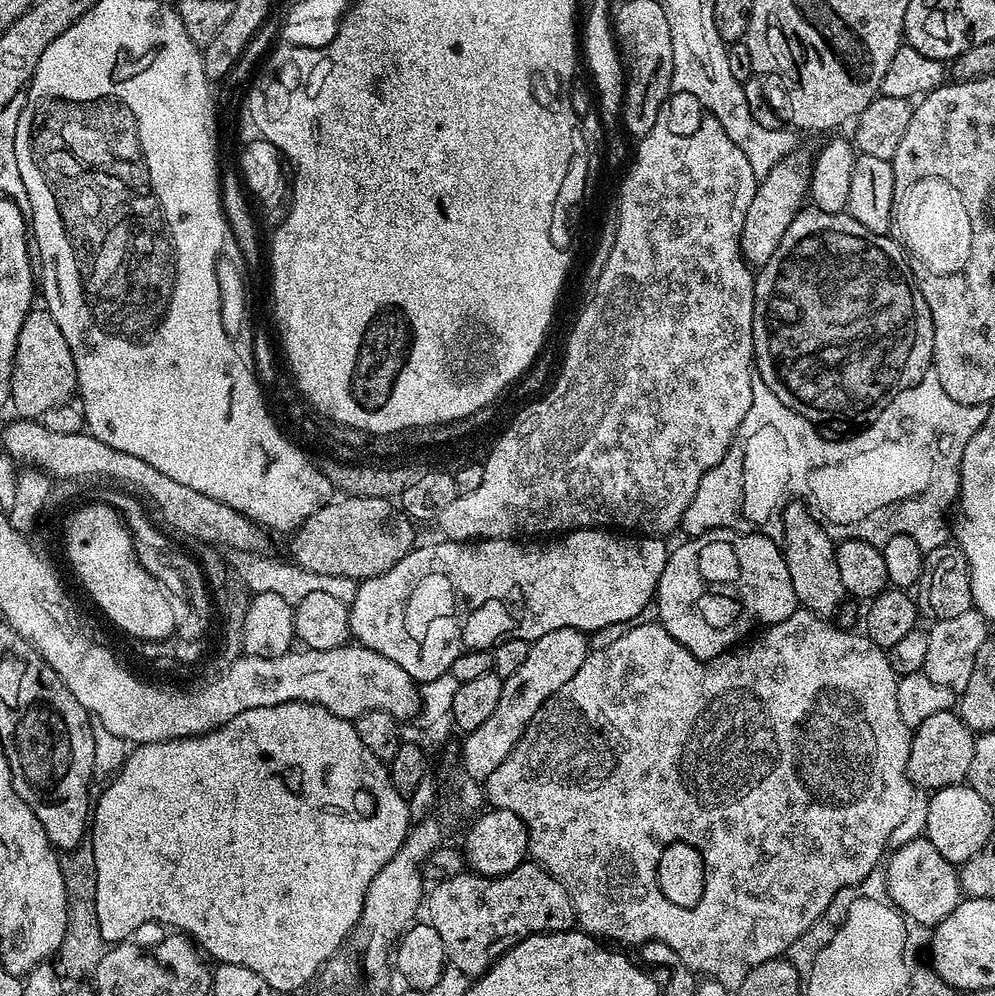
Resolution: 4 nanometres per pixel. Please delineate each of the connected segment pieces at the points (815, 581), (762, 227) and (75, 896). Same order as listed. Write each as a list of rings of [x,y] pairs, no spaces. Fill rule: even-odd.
[[[790,502],[780,517],[782,551],[786,570],[790,570],[790,582],[794,582],[796,603],[801,609],[813,612],[816,616],[832,618],[846,600],[842,577],[838,574],[836,544],[824,525],[814,518],[803,502]]]
[[[793,154],[784,160],[778,161],[757,183],[754,202],[746,210],[746,219],[742,221],[742,234],[740,235],[740,252],[752,266],[763,266],[770,262],[774,250],[782,242],[782,234],[790,230],[790,222],[805,207],[809,199],[808,182],[810,179],[810,168],[807,163],[799,160],[799,155]]]
[[[81,843],[63,863],[64,881],[67,892],[66,934],[58,953],[59,971],[67,978],[82,978],[91,975],[108,953],[109,945],[101,936],[97,912],[97,866],[94,865],[93,848],[89,843]]]

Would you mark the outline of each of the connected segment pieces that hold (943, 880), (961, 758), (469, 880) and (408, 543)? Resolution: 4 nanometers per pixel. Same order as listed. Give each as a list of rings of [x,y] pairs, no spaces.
[[[920,834],[913,836],[916,837],[906,841],[893,856],[891,853],[887,857],[888,869],[882,883],[888,890],[889,901],[913,925],[935,926],[941,924],[961,902],[960,874],[957,865],[938,854],[938,846],[934,846],[934,842]]]
[[[949,710],[926,718],[922,726],[914,729],[910,742],[908,777],[913,789],[935,790],[965,783],[968,779],[970,762],[974,762],[975,745],[976,736],[961,722],[955,711]]]
[[[535,862],[520,864],[505,876],[479,876],[466,870],[454,878],[437,880],[427,893],[426,912],[427,908],[427,923],[432,924],[434,930],[438,930],[438,938],[442,938],[445,961],[458,966],[458,970],[470,978],[481,976],[502,953],[528,936],[543,932],[571,932],[577,927],[576,911],[570,902],[570,894],[566,894],[566,886]]]
[[[336,498],[310,514],[310,518],[303,520],[299,528],[291,533],[290,560],[301,573],[337,576],[340,580],[351,582],[369,580],[402,562],[402,558],[412,551],[417,543],[416,532],[412,528],[415,528],[413,521],[391,499]]]

